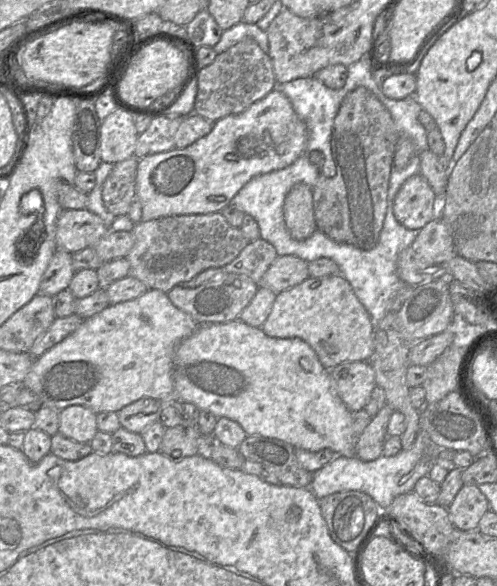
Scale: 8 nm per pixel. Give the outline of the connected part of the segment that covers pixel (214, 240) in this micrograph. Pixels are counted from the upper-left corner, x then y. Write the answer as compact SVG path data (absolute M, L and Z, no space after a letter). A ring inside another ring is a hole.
M222 212L167 216L140 221L136 223L132 233L134 245L125 257L130 264L128 276L142 281L148 289L158 289L165 293L175 286L190 281L207 269L222 267L232 262L250 243L240 228L232 227L228 223Z

